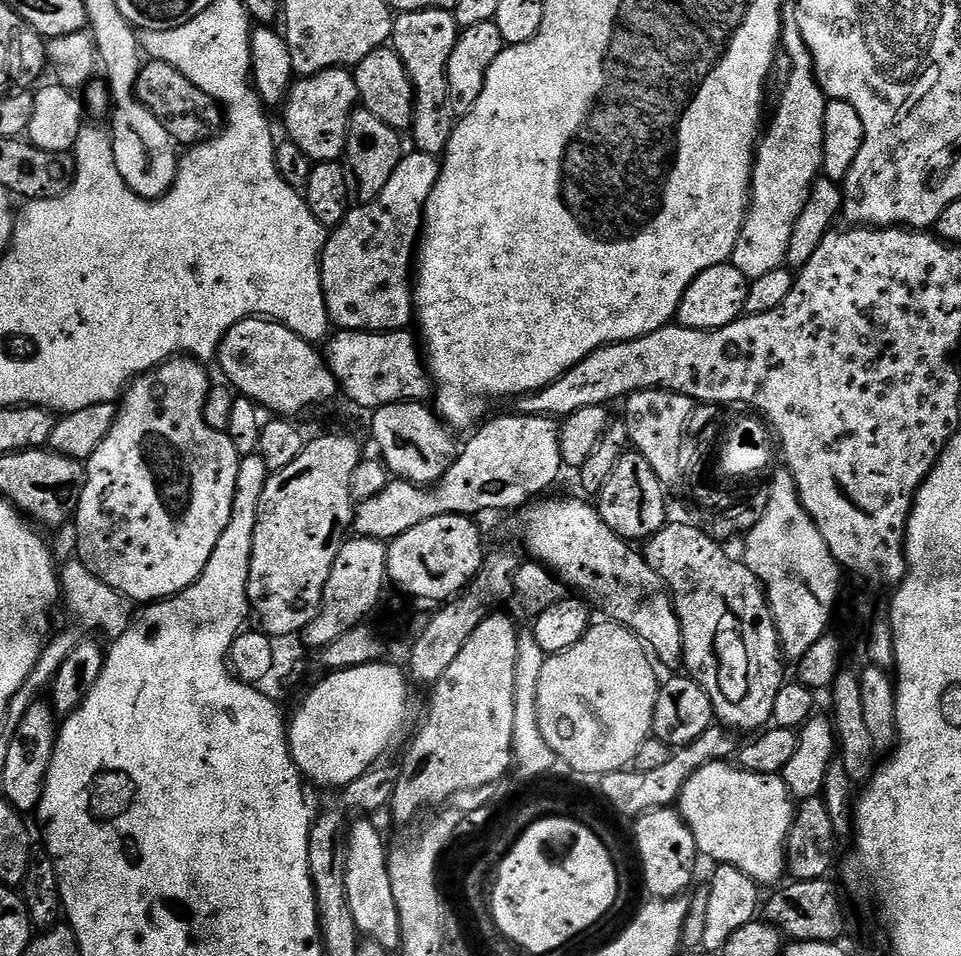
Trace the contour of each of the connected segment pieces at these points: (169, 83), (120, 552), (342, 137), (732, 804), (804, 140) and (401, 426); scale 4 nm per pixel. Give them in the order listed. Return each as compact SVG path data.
M152 58L152 61L145 63L138 74L136 83L136 97L166 126L166 134L170 134L177 145L191 146L202 144L211 140L217 135L222 124L222 109L215 100L210 98L190 78L186 78L174 66L170 66L162 58Z
M179 355L136 377L119 401L110 434L86 461L84 489L74 517L75 555L129 601L167 600L190 587L206 570L206 562L230 522L242 458L227 447L220 448L221 433L206 426L204 403L210 381L204 368L201 361Z
M327 68L313 76L297 79L289 87L288 95L282 101L284 108L284 128L287 139L292 140L313 162L325 160L339 161L344 156L344 146L348 137L348 123L358 107L360 95L356 89L356 77L346 68Z
M721 762L702 766L702 770L692 775L680 791L678 811L694 834L696 850L701 857L709 856L716 860L717 865L734 866L761 886L779 885L779 880L786 873L788 833L792 830L794 819L793 797L779 775L763 776L757 772L745 772L739 766L731 768L730 765L731 763Z
M797 43L796 53L788 64L788 77L780 88L780 97L776 100L776 109L772 112L772 121L767 121L762 135L754 149L752 165L752 187L748 201L748 213L742 230L734 242L730 263L742 272L749 282L770 274L770 270L781 268L788 258L790 234L794 234L794 222L806 206L806 198L812 189L812 183L822 172L822 138L824 137L824 91L816 83L816 69L812 66L812 56L804 43Z
M405 402L382 406L375 409L371 416L372 436L380 451L379 459L393 477L421 486L431 486L443 480L446 470L458 455L458 444L456 448L448 425L427 403Z

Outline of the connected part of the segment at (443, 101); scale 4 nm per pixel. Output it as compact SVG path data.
M443 8L399 13L392 21L390 47L398 54L412 83L412 126L410 135L415 151L439 157L454 127L448 106L446 66L450 62L450 50L454 50L458 25L451 11Z

